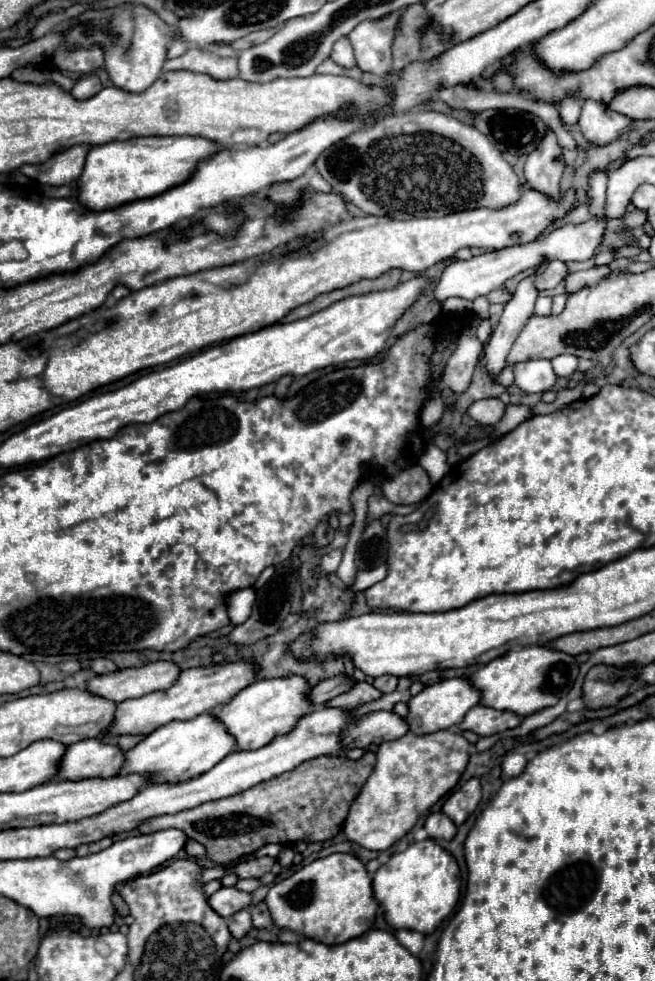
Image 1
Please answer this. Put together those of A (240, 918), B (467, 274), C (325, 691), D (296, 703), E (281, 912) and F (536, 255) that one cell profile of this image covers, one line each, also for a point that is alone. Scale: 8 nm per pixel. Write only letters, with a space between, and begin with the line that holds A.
A
B F
C
D
E

